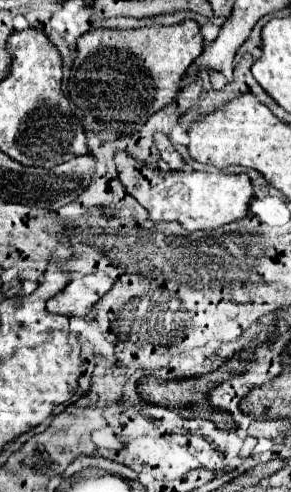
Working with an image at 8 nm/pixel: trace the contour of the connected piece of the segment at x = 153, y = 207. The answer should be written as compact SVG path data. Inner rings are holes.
M125 151L115 153L115 165L125 191L149 211L153 221L179 221L189 231L217 229L245 217L253 197L253 187L245 173L203 173L193 169L165 173L155 167L145 167Z

